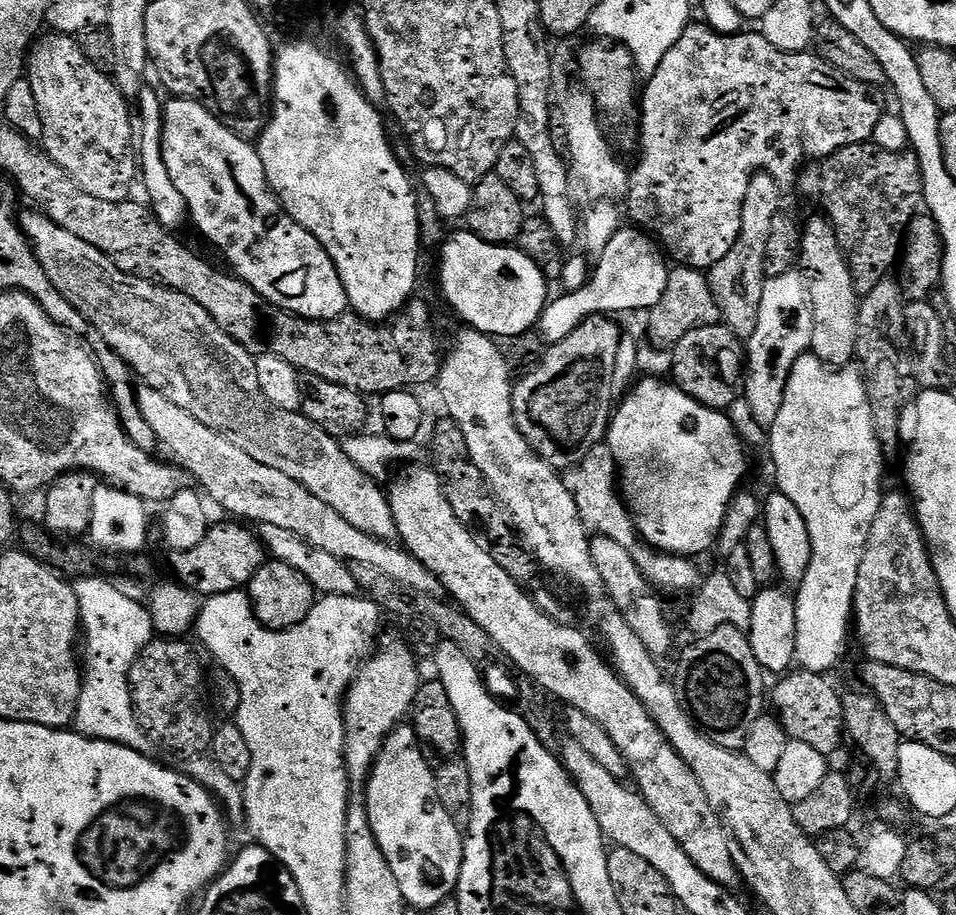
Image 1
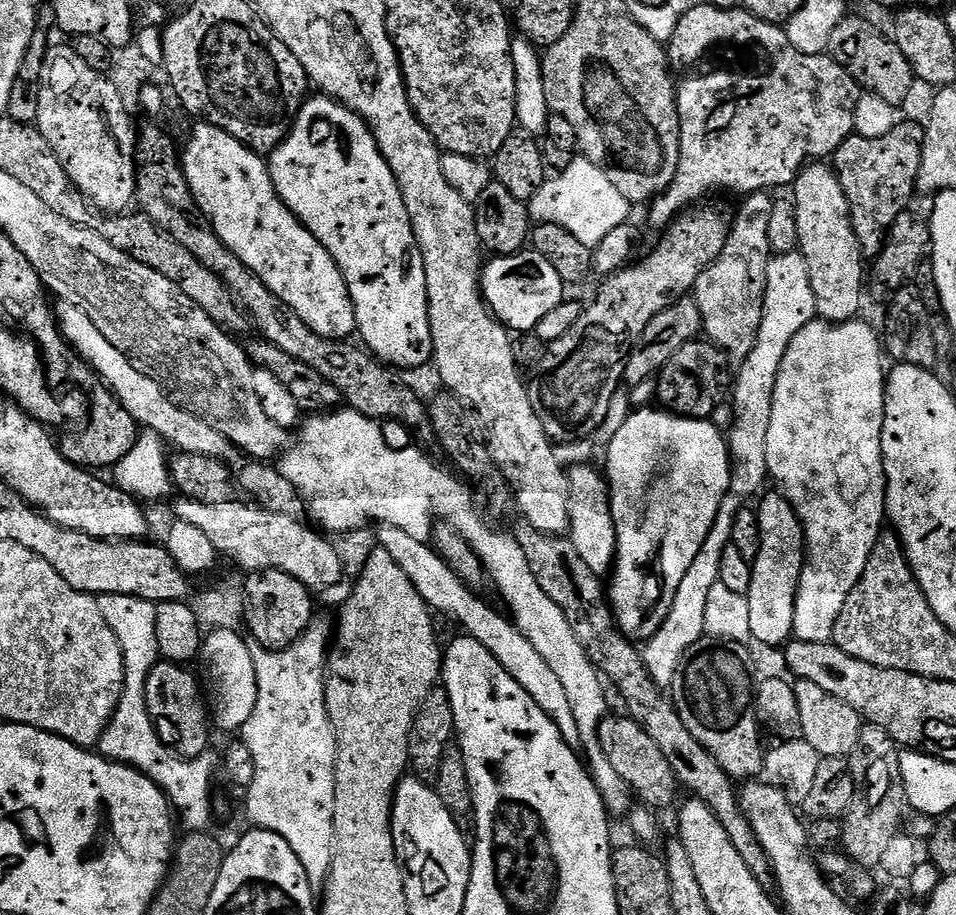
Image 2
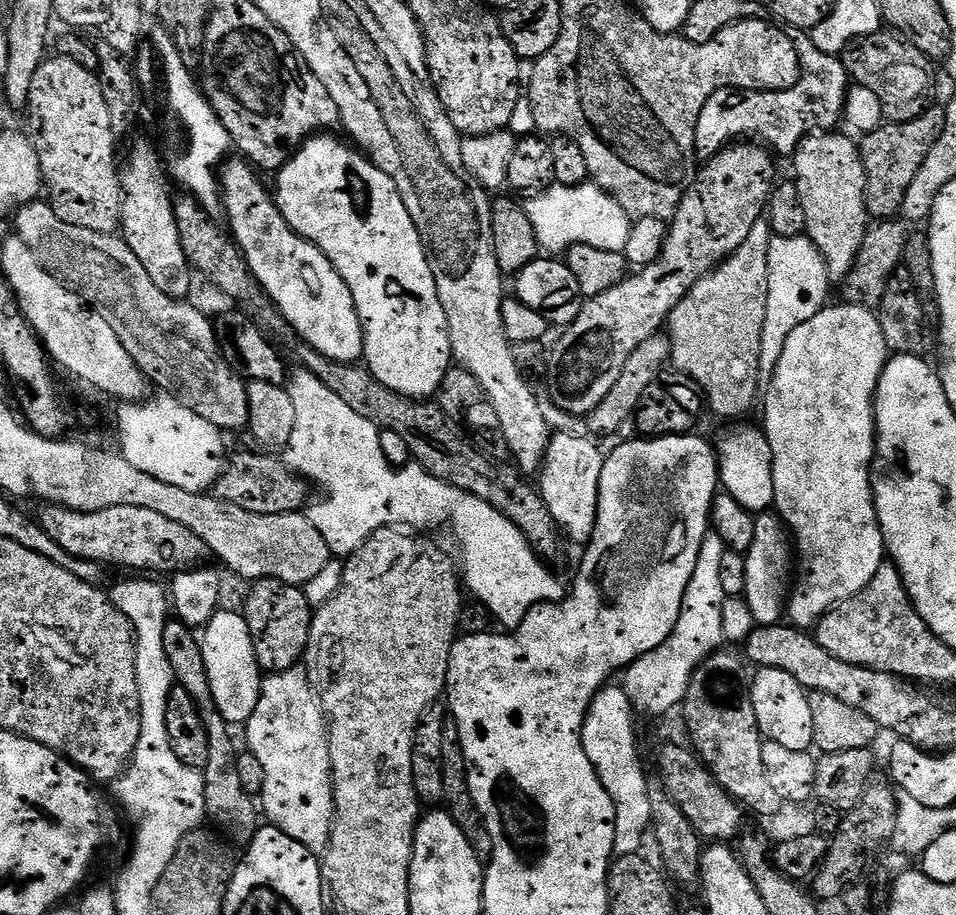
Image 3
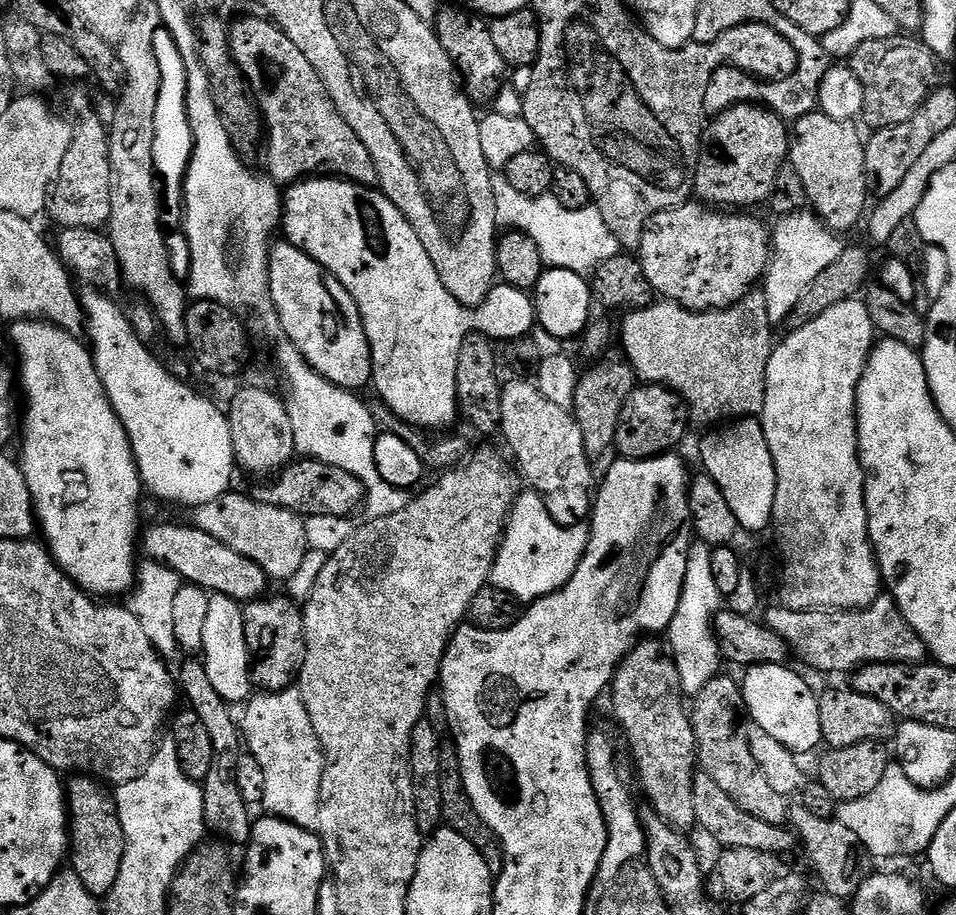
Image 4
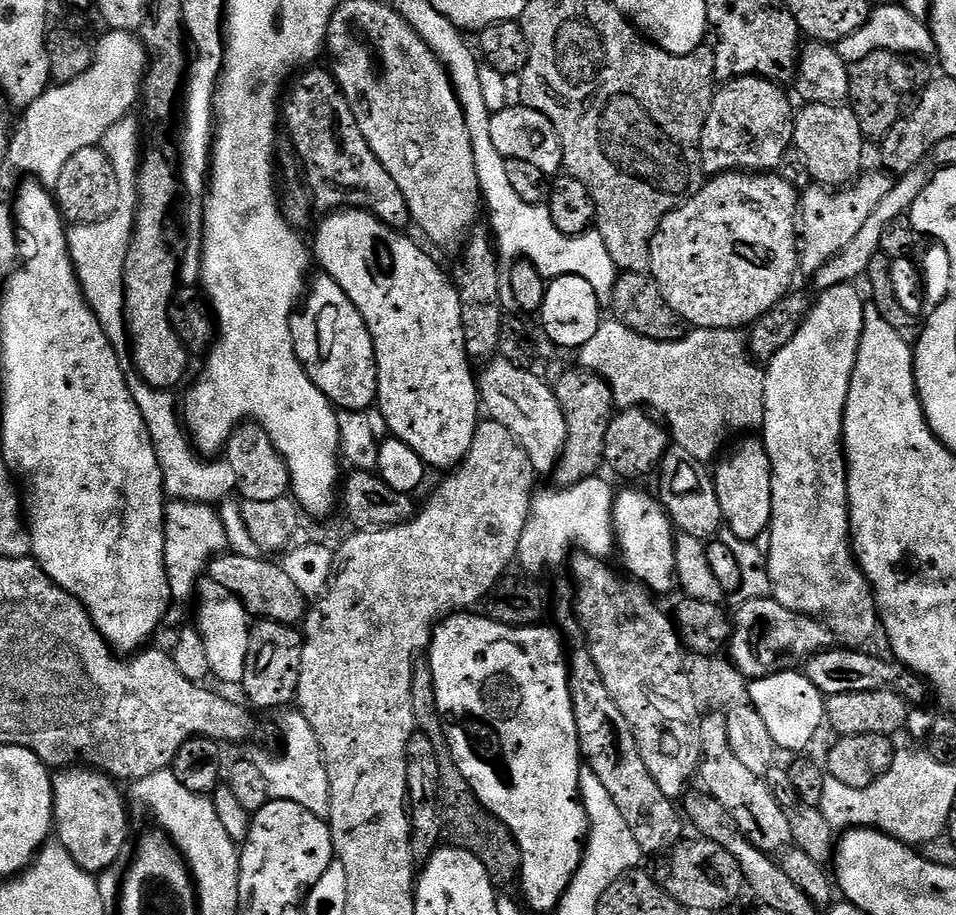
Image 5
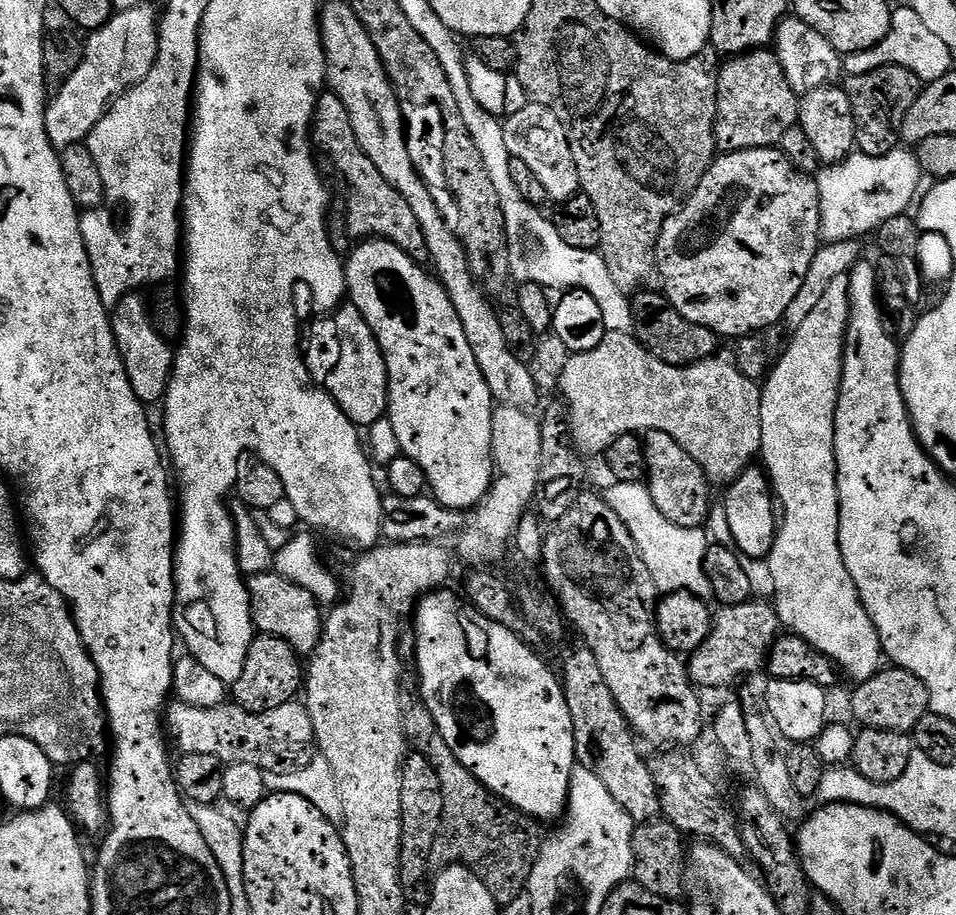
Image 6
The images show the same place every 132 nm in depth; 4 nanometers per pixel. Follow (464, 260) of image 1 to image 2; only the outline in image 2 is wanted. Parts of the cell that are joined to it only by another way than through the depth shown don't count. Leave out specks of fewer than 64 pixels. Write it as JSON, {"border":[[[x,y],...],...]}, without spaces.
{"border":[[[535,250],[516,252],[513,256],[493,255],[491,259],[489,264],[487,261],[483,265],[480,290],[493,316],[513,333],[531,333],[546,314],[566,300],[566,285],[562,278],[558,278],[558,270],[554,270],[554,266]]]}

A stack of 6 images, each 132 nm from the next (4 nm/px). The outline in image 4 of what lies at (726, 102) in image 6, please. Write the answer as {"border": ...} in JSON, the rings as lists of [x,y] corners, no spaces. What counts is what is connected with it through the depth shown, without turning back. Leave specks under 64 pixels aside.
{"border":[[[735,104],[733,108],[728,108],[725,112],[719,112],[718,115],[711,117],[707,121],[706,127],[703,129],[703,136],[700,139],[700,157],[698,158],[696,186],[694,189],[695,199],[699,203],[705,206],[711,206],[717,210],[752,210],[755,209],[752,208],[755,204],[763,205],[770,198],[770,194],[774,190],[774,178],[778,178],[778,170],[782,170],[782,166],[788,160],[789,143],[789,125],[766,107],[759,104]]]}

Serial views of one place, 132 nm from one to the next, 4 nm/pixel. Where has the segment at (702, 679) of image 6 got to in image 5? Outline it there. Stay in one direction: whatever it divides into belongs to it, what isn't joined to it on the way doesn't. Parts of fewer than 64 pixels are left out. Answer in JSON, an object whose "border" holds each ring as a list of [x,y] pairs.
{"border":[[[765,598],[765,600],[748,600],[737,610],[736,616],[734,612],[732,638],[726,645],[726,652],[731,664],[745,676],[747,681],[751,682],[773,676],[775,672],[799,669],[812,656],[828,651],[833,644],[834,637],[831,630],[820,620],[786,610],[786,606],[782,606],[777,600]]]}

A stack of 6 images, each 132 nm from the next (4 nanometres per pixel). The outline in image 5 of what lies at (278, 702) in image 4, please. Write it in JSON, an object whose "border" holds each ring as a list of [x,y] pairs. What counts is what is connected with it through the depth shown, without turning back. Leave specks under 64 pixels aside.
{"border":[[[288,710],[281,716],[284,716],[280,720],[280,736],[284,739],[284,749],[277,756],[272,752],[255,753],[258,770],[262,770],[266,777],[266,786],[270,786],[272,799],[294,802],[310,810],[310,814],[327,817],[330,810],[330,782],[318,738],[314,730],[310,730],[310,722],[306,722],[299,710]]]}

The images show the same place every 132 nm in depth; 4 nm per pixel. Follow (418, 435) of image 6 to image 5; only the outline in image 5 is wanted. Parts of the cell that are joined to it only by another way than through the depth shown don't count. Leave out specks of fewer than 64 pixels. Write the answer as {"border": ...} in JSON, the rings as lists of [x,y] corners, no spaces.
{"border":[[[352,206],[325,216],[314,232],[314,260],[342,286],[370,330],[378,374],[378,410],[386,418],[389,433],[406,442],[429,469],[455,469],[466,458],[482,416],[478,380],[474,372],[472,376],[473,365],[464,345],[462,305],[455,283],[444,277],[443,270],[410,237],[404,236],[408,234],[383,224],[372,213]]]}

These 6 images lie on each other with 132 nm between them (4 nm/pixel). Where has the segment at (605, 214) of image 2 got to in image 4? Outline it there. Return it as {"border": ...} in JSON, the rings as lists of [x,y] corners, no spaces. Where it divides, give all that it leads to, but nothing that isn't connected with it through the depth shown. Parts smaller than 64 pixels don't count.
{"border":[[[502,174],[493,175],[492,185],[497,225],[530,234],[530,238],[538,242],[538,250],[548,268],[565,268],[571,272],[588,274],[603,260],[621,255],[618,238],[610,234],[608,221],[602,218],[596,207],[570,210],[564,208],[562,202],[558,202],[551,194],[538,197],[518,194],[518,190],[514,190],[514,186],[510,186],[510,182]]]}

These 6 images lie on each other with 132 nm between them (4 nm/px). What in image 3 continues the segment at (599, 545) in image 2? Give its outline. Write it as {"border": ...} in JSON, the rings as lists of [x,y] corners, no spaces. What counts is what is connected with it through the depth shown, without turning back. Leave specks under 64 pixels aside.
{"border":[[[560,432],[556,436],[555,433],[549,439],[538,473],[538,491],[546,502],[546,510],[550,510],[557,529],[563,535],[565,532],[574,543],[580,544],[579,546],[587,545],[588,539],[594,534],[598,486],[605,457],[605,453],[600,452],[599,446],[596,445],[599,443],[587,435],[584,436],[571,436],[568,432]]]}

